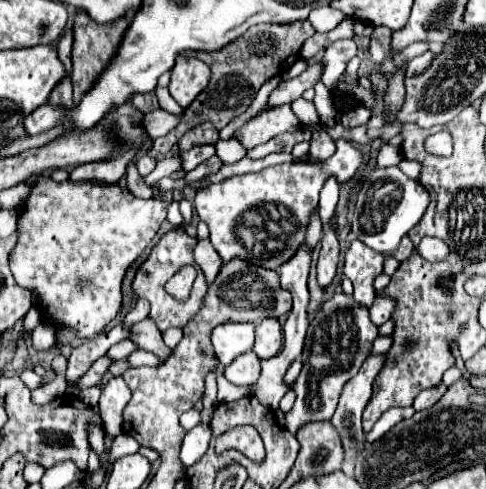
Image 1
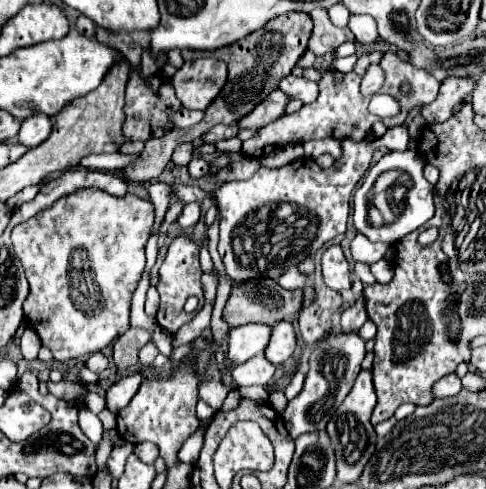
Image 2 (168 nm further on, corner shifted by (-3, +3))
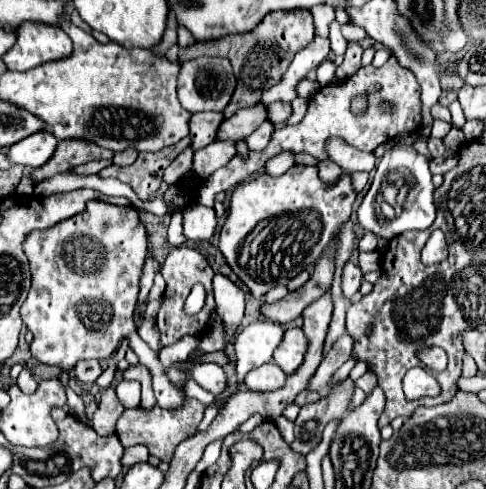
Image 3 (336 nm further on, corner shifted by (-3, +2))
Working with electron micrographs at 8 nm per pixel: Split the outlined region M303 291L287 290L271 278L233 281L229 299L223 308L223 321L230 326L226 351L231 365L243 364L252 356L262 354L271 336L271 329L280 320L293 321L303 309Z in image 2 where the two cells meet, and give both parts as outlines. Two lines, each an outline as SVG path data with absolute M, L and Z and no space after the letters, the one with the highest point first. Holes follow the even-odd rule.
M255 278L243 282L233 281L229 299L223 308L223 321L230 327L259 323L273 327L280 320L293 321L303 309L303 291L287 290L271 278Z
M259 323L230 327L225 350L231 365L243 364L252 356L264 353L271 329L272 327Z

